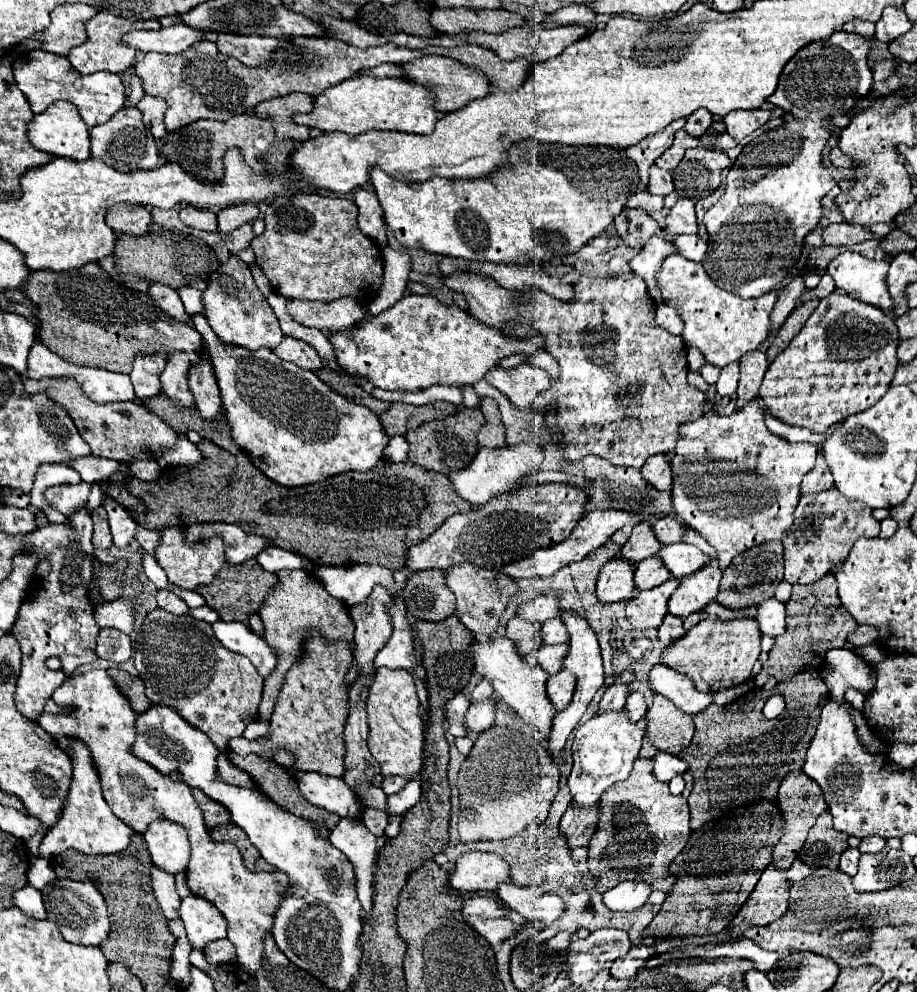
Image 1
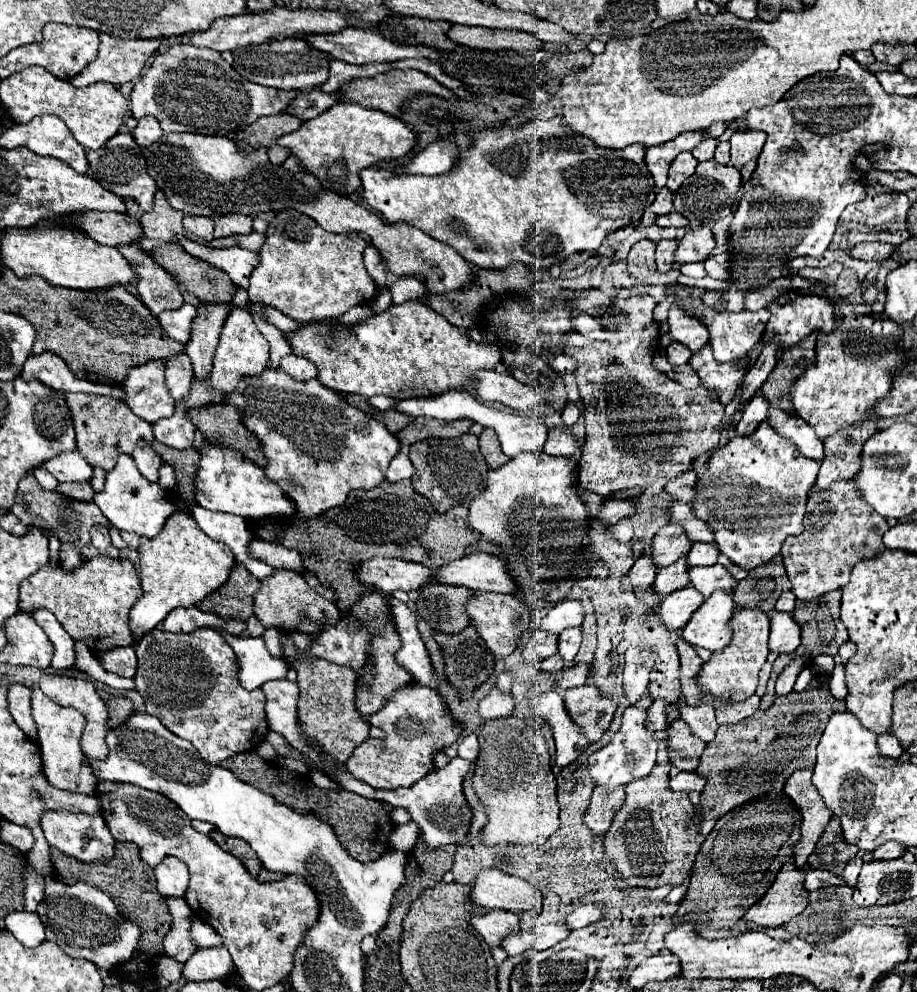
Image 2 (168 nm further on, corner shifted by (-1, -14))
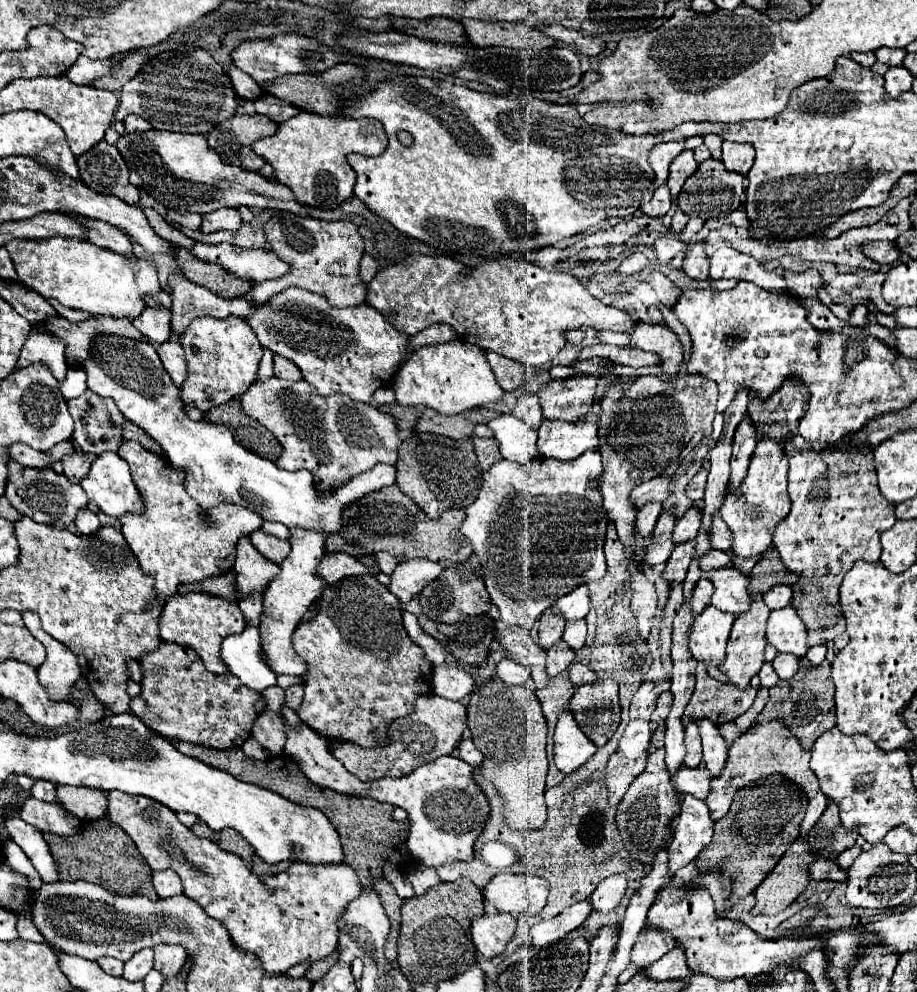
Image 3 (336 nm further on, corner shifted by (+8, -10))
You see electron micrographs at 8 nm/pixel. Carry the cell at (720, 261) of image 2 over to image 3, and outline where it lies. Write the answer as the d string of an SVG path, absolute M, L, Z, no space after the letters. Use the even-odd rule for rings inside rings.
M722 247L710 257L710 279L738 279L752 281L766 291L786 293L784 277L774 271L766 271L754 257L744 255L736 249Z

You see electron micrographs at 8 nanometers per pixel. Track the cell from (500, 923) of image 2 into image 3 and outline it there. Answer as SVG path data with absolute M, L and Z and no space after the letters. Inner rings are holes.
M506 913L482 915L472 919L470 929L477 953L486 959L492 959L504 951L504 939L512 939L516 921Z

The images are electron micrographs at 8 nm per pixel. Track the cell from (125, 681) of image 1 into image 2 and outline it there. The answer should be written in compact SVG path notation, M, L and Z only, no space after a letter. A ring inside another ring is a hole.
M99 689L99 695L101 695L101 699L107 703L111 727L117 727L117 725L125 723L125 721L135 713L133 703L131 703L131 699L127 699L127 697L113 697L113 695L109 695L109 693L103 691L103 689Z

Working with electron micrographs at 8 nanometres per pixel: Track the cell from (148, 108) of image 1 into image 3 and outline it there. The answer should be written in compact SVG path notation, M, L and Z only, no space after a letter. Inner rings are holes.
M128 115L128 117L124 119L124 125L126 125L126 131L128 131L128 133L136 133L136 131L150 131L150 129L152 129L152 125L150 125L146 119L138 117L138 115Z

